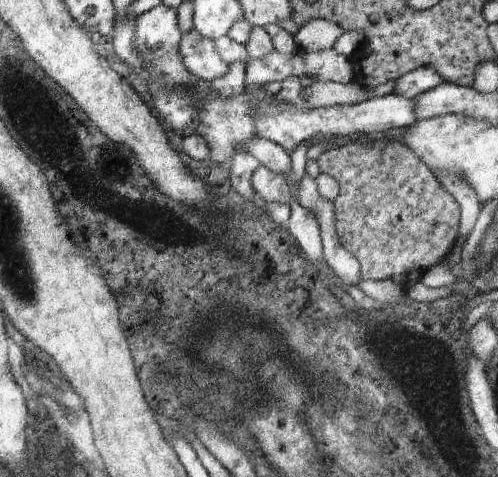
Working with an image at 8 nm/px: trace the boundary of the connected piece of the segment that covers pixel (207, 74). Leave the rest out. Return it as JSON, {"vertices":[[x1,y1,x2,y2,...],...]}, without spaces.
{"vertices":[[193,28,182,34,178,54,182,58,184,68,192,76,208,82,224,76,229,69,229,65,216,52,215,41,200,36]]}

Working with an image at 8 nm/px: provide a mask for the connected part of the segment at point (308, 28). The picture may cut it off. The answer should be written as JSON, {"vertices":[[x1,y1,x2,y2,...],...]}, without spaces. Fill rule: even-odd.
{"vertices":[[314,19,302,24,298,33,294,35,294,40,298,48,316,52,316,50,333,48,342,34,344,30,340,24,330,22,330,20]]}

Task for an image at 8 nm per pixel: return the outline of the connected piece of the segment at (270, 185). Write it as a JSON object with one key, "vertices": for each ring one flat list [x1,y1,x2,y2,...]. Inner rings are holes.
{"vertices":[[261,166,251,176,251,183,255,192,266,203,288,204,290,206,289,186,284,176,270,172]]}

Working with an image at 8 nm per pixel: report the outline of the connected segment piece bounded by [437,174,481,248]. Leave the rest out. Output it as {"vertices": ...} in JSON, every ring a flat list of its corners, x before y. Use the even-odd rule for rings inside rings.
{"vertices":[[440,174,437,178,439,183,444,187,444,190,450,192,450,196,458,202,461,212,461,218,458,225,457,238,452,246,466,242,472,229,474,222,478,218,481,206,476,196,476,192,468,186,466,180,462,180,456,174]]}

